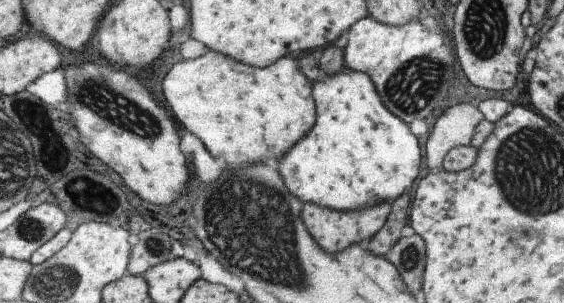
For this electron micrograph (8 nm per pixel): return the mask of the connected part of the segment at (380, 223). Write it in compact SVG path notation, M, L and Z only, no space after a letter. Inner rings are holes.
M304 203L304 206L303 220L309 226L311 234L317 238L317 244L333 254L343 252L347 246L359 244L363 240L372 240L373 236L377 236L384 228L392 211L391 203L358 211L336 211L313 203Z

